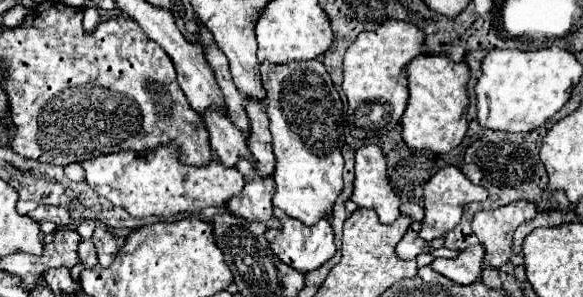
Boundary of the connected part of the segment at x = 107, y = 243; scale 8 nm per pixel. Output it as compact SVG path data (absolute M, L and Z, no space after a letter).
M97 226L95 232L93 232L93 242L95 242L95 248L97 248L97 256L99 256L99 264L103 268L111 266L115 254L123 248L123 242L125 238L119 238L119 236L113 236L107 226Z

